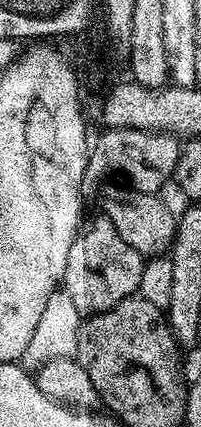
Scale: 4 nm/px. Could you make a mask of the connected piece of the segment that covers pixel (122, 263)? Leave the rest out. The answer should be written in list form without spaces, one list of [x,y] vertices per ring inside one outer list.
[[[98,215],[98,220],[88,224],[89,221],[84,225],[83,231],[73,239],[71,254],[67,258],[63,291],[71,294],[75,310],[82,314],[96,314],[111,310],[137,292],[139,278],[143,278],[146,257],[127,246],[123,238],[119,238],[119,230],[115,230],[115,226],[105,215]]]

